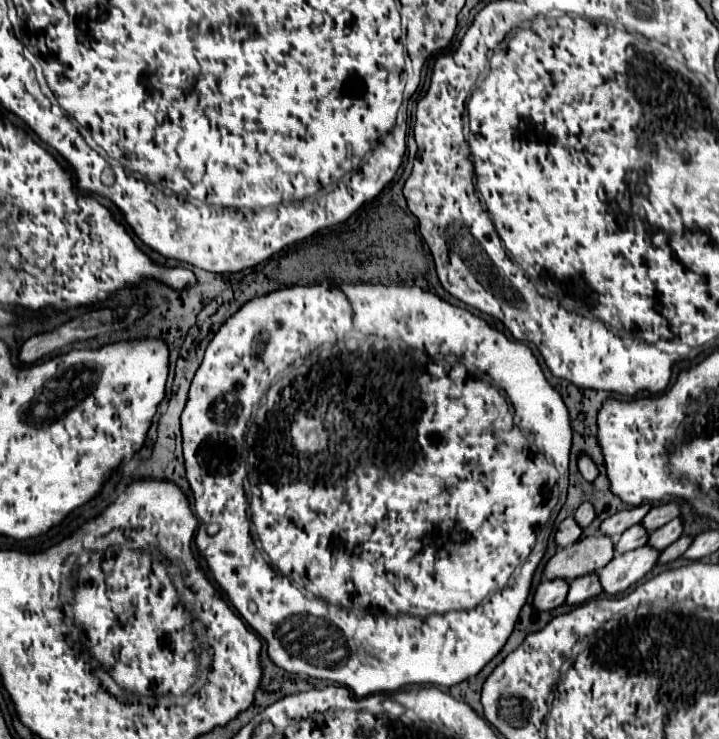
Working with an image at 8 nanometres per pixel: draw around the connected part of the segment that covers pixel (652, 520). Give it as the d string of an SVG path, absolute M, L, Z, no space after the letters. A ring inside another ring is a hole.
M666 502L666 504L654 506L654 508L646 514L646 518L642 520L642 524L644 524L644 528L646 528L648 532L654 532L654 530L658 530L660 526L664 526L666 522L670 522L670 520L676 518L676 516L680 516L680 504L678 504L678 502Z

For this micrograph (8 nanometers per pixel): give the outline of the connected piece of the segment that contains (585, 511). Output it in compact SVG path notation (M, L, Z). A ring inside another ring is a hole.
M584 502L584 504L580 504L578 506L578 510L576 510L576 514L574 514L574 518L576 518L576 522L582 526L582 528L586 528L592 520L594 520L594 506L590 504L590 502Z

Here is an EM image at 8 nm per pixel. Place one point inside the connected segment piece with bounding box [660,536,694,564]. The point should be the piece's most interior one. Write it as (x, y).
(678, 548)

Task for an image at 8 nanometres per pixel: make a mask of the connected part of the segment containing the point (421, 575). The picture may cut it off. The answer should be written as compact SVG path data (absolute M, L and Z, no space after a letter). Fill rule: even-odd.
M314 284L286 286L264 296L256 296L242 304L242 308L220 326L206 348L204 360L188 392L188 402L182 412L182 448L186 480L194 494L194 510L200 522L196 534L198 552L206 560L216 586L224 596L227 595L242 620L246 620L246 624L266 640L268 658L290 674L338 682L346 686L356 698L364 698L376 692L396 692L412 684L438 684L446 688L456 686L462 680L476 676L504 648L510 634L514 632L520 610L530 596L534 572L546 552L548 540L536 542L536 536L542 528L546 528L550 514L555 518L566 501L572 426L562 396L544 378L544 372L532 350L522 342L508 340L480 316L474 316L472 312L458 308L418 286L358 284L350 286L348 294L342 292L338 298L334 298L334 324L324 322L320 326L320 284ZM524 434L534 438L538 448L528 442ZM246 470L250 484L248 500L242 486ZM254 538L260 540L262 552L270 558L272 566L264 562L262 552L258 552L254 546ZM486 596L490 596L490 604L482 604L486 602Z

